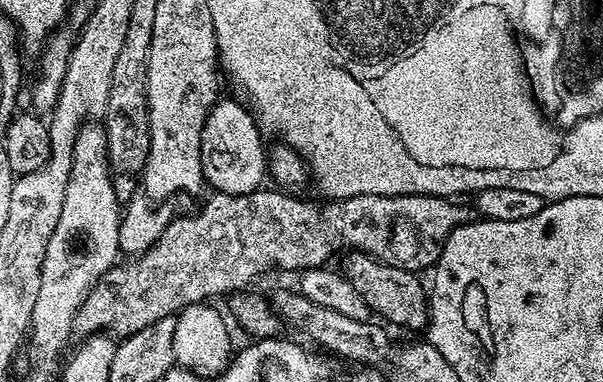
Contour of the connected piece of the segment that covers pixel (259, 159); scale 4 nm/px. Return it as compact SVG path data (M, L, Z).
M219 99L213 104L203 124L200 147L203 172L205 181L217 192L252 193L263 185L262 172L264 176L268 158L266 146L262 144L263 135L255 117L242 102L241 104L234 100Z

